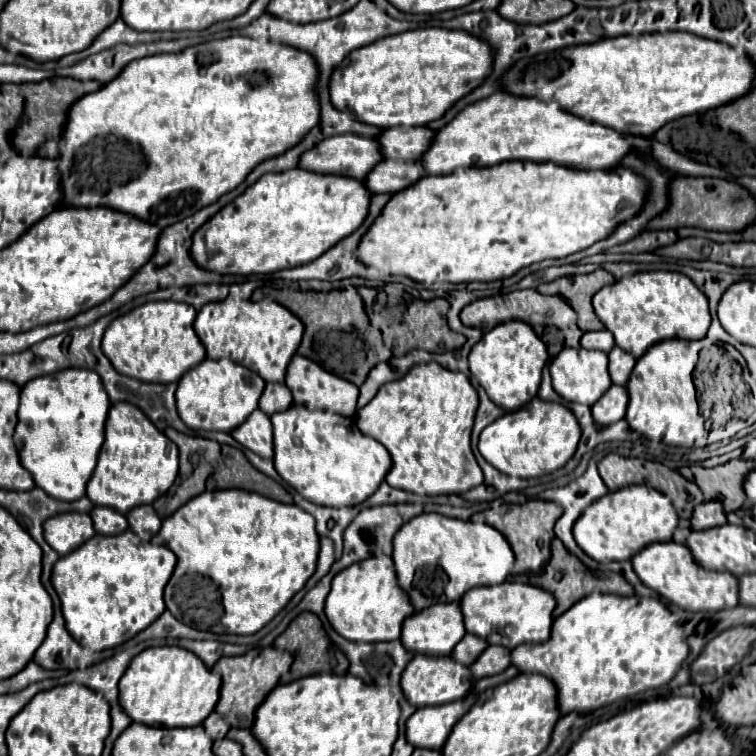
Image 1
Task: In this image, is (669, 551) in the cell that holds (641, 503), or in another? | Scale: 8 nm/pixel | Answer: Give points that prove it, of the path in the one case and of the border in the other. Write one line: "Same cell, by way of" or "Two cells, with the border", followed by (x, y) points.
Two cells, with the border (631, 560), (637, 553), (641, 552), (641, 549), (644, 549), (647, 545), (656, 542), (665, 542), (672, 540)

